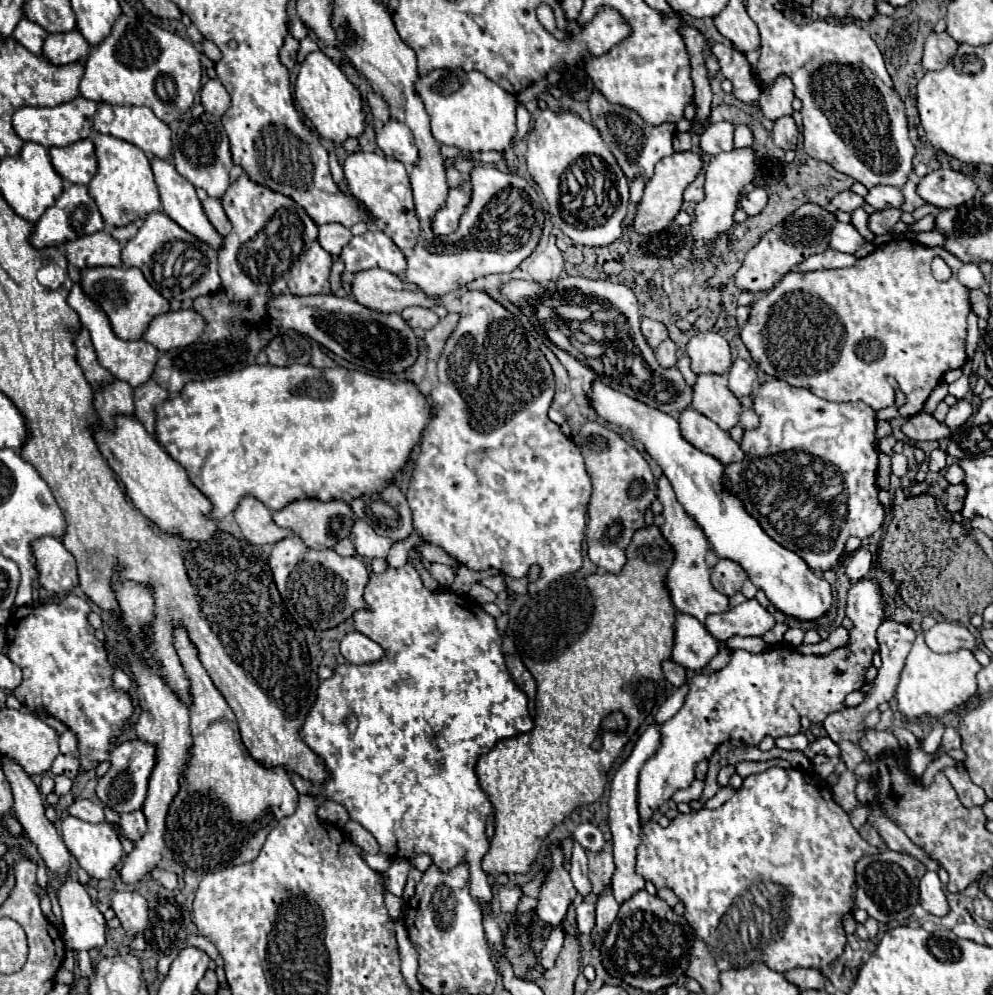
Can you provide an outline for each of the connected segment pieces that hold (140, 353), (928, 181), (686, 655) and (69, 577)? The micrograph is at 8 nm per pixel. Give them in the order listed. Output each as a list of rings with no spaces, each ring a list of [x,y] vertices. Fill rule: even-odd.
[[[74,282],[70,294],[68,294],[68,304],[78,312],[80,320],[82,320],[82,326],[90,332],[90,338],[92,338],[92,344],[96,348],[96,354],[98,354],[98,360],[104,368],[108,368],[118,380],[124,380],[128,382],[132,388],[144,384],[152,372],[154,372],[154,366],[156,366],[156,360],[158,360],[158,352],[152,344],[148,344],[146,340],[136,340],[136,342],[126,342],[122,338],[118,338],[112,330],[112,324],[108,320],[108,316],[102,312],[102,308],[82,290],[82,284],[80,282]]]
[[[952,168],[932,170],[920,180],[918,194],[928,204],[938,208],[952,208],[972,200],[976,194],[976,184],[966,174]]]
[[[688,614],[676,616],[676,638],[674,638],[674,656],[680,666],[686,670],[702,670],[712,656],[718,652],[718,642],[708,634],[704,624]],[[680,652],[682,656],[676,656]]]
[[[40,538],[34,542],[34,554],[38,560],[40,570],[40,584],[56,594],[68,594],[72,588],[78,586],[76,574],[76,560],[64,548],[62,540],[58,538]]]

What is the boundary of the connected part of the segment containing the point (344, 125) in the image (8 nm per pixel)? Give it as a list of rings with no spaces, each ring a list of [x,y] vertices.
[[[310,52],[300,66],[294,96],[304,116],[316,126],[318,134],[332,142],[346,138],[358,138],[364,132],[364,112],[360,108],[360,92],[348,82],[338,64],[334,64],[324,52]]]

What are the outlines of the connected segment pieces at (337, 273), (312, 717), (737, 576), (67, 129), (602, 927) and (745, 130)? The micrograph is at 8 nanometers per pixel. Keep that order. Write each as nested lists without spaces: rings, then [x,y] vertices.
[[[334,262],[330,272],[331,293],[335,294],[338,288],[342,286],[342,272],[344,272],[344,264],[342,262]]]
[[[408,562],[400,568],[388,568],[382,574],[370,574],[370,582],[366,584],[364,590],[364,600],[368,604],[368,608],[358,610],[352,620],[354,620],[354,628],[362,634],[366,634],[368,638],[372,638],[374,642],[378,642],[386,654],[378,660],[378,662],[370,662],[370,664],[342,664],[334,668],[334,674],[328,680],[322,680],[318,684],[316,690],[316,700],[310,708],[310,712],[306,714],[306,720],[302,724],[300,736],[302,740],[310,746],[312,752],[316,752],[320,756],[320,760],[326,766],[326,774],[328,780],[322,784],[310,782],[294,772],[290,772],[292,784],[298,790],[298,794],[310,794],[310,796],[320,796],[324,800],[334,800],[338,804],[342,804],[350,818],[356,820],[358,824],[362,824],[376,840],[380,846],[380,852],[394,856],[394,846],[396,846],[396,858],[414,858],[418,854],[428,854],[436,866],[440,866],[442,870],[452,870],[454,866],[458,866],[458,862],[468,862],[470,864],[470,890],[474,894],[474,898],[478,898],[486,908],[490,906],[492,900],[492,890],[488,884],[488,876],[482,870],[482,858],[490,848],[490,842],[486,838],[486,822],[488,818],[494,814],[494,806],[488,798],[488,794],[482,790],[482,786],[478,784],[478,776],[474,772],[474,766],[478,762],[478,758],[484,752],[490,752],[500,740],[504,738],[512,738],[524,732],[530,732],[534,728],[532,718],[528,716],[528,700],[526,696],[514,686],[514,680],[506,668],[504,662],[504,654],[502,654],[502,634],[496,628],[496,620],[486,614],[482,610],[482,606],[478,608],[478,602],[472,600],[470,596],[462,596],[456,592],[446,592],[446,590],[436,590],[430,592],[422,580],[420,574],[416,572],[416,568]]]
[[[726,558],[720,560],[720,562],[712,568],[712,572],[710,572],[712,586],[714,586],[718,592],[726,594],[726,596],[734,596],[736,592],[740,592],[740,588],[742,588],[742,584],[744,584],[746,578],[748,578],[746,570],[744,570],[740,564],[736,564],[736,562],[732,562],[732,560],[726,560]]]
[[[78,96],[70,102],[58,104],[54,108],[32,108],[32,106],[24,106],[20,110],[16,110],[16,114],[12,116],[12,126],[14,132],[24,140],[24,142],[38,142],[46,148],[52,146],[68,146],[74,144],[78,140],[84,140],[90,136],[92,132],[92,118],[96,112],[96,102],[88,100],[84,96]]]
[[[606,890],[606,894],[598,896],[596,902],[596,928],[590,934],[590,942],[596,944],[598,940],[602,940],[604,932],[610,928],[610,924],[614,922],[616,914],[618,914],[618,902],[614,900],[614,896],[610,894],[610,890]]]
[[[738,124],[734,130],[734,148],[742,148],[742,146],[752,146],[754,136],[752,130],[746,124]]]

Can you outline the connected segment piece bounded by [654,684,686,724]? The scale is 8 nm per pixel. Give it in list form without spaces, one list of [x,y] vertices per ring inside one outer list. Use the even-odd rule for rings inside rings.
[[[686,684],[680,686],[680,688],[676,690],[676,694],[662,704],[662,710],[658,710],[658,714],[654,716],[654,724],[662,724],[662,722],[670,720],[670,718],[680,710],[680,706],[682,706],[682,702],[684,702],[684,696],[686,696]]]

